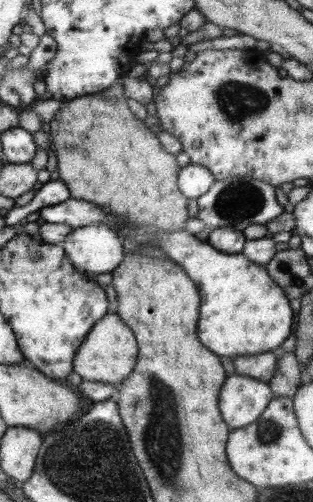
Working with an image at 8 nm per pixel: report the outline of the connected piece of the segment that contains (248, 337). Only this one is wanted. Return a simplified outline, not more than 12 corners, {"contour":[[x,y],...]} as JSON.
{"contour":[[185,231],[151,243],[201,290],[198,338],[231,359],[293,332],[283,288]]}

